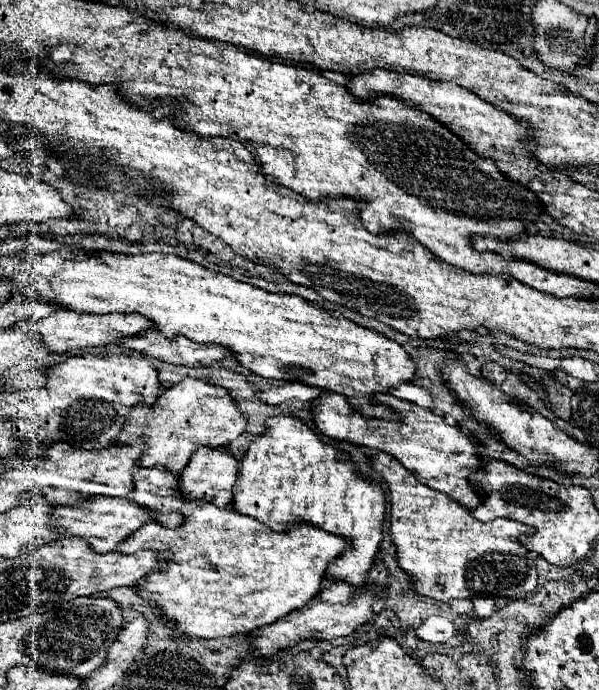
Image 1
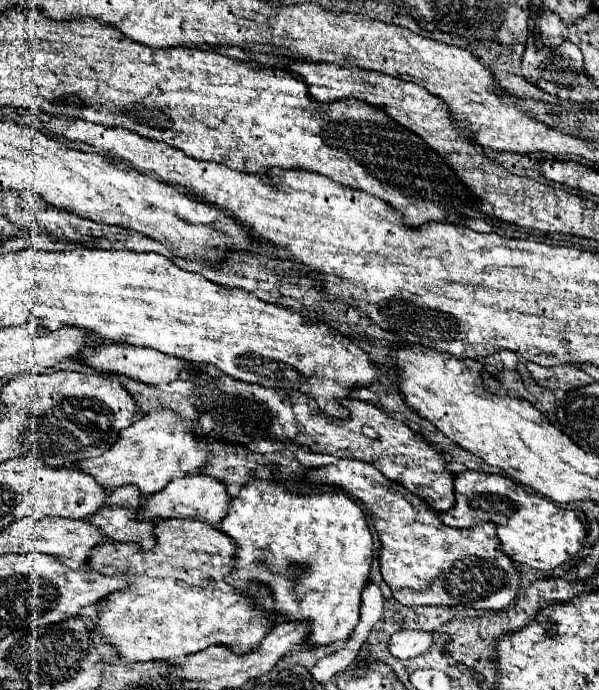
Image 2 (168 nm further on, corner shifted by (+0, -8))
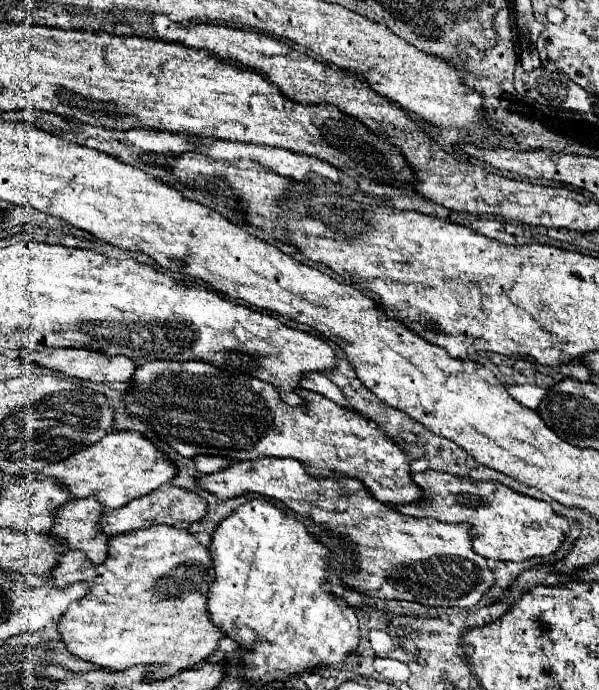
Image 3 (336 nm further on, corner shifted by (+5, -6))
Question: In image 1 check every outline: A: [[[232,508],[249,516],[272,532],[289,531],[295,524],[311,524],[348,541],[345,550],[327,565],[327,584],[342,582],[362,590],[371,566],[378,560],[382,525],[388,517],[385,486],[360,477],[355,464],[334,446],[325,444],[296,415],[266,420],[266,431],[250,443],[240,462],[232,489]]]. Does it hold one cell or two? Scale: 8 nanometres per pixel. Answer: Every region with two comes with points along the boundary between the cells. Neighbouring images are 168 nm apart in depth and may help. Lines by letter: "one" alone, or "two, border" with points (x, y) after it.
A: one

